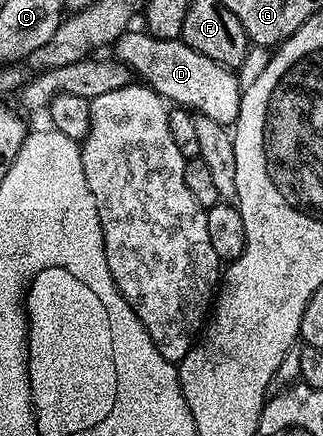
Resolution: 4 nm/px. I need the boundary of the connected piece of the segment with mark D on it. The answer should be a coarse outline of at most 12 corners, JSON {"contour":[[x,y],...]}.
{"contour":[[127,30],[115,56],[166,102],[226,126],[234,69],[182,39]]}

